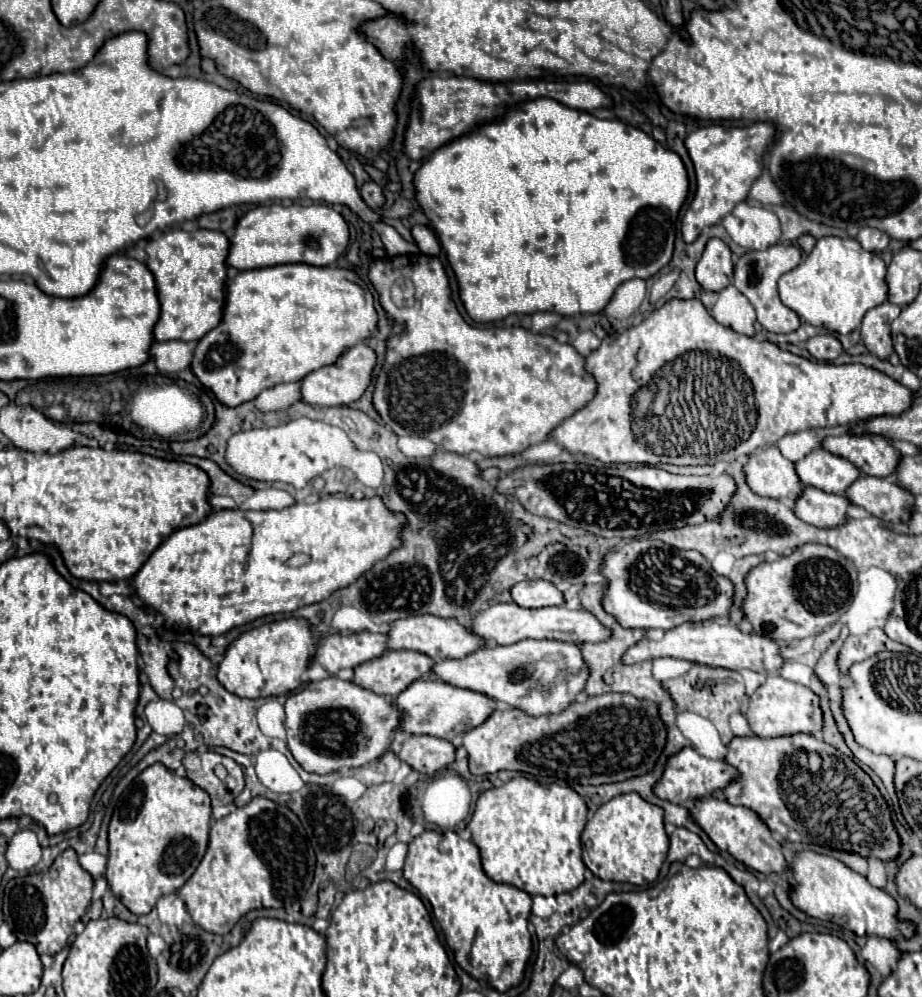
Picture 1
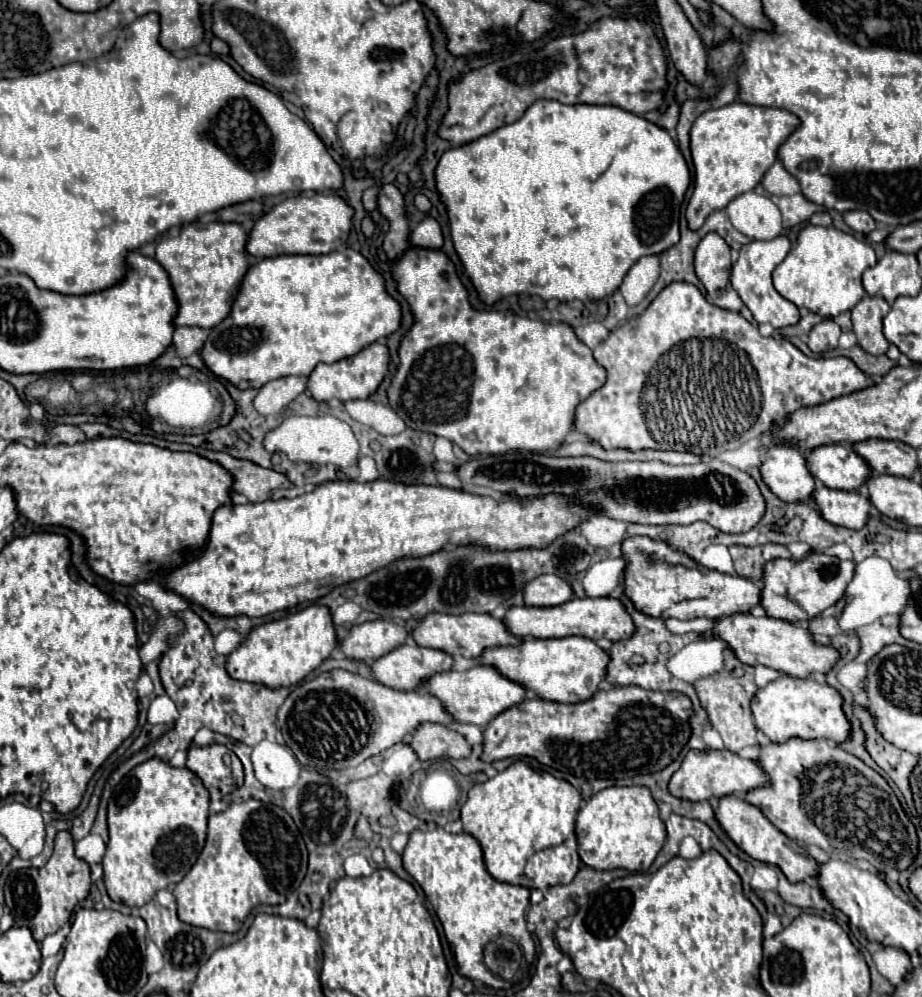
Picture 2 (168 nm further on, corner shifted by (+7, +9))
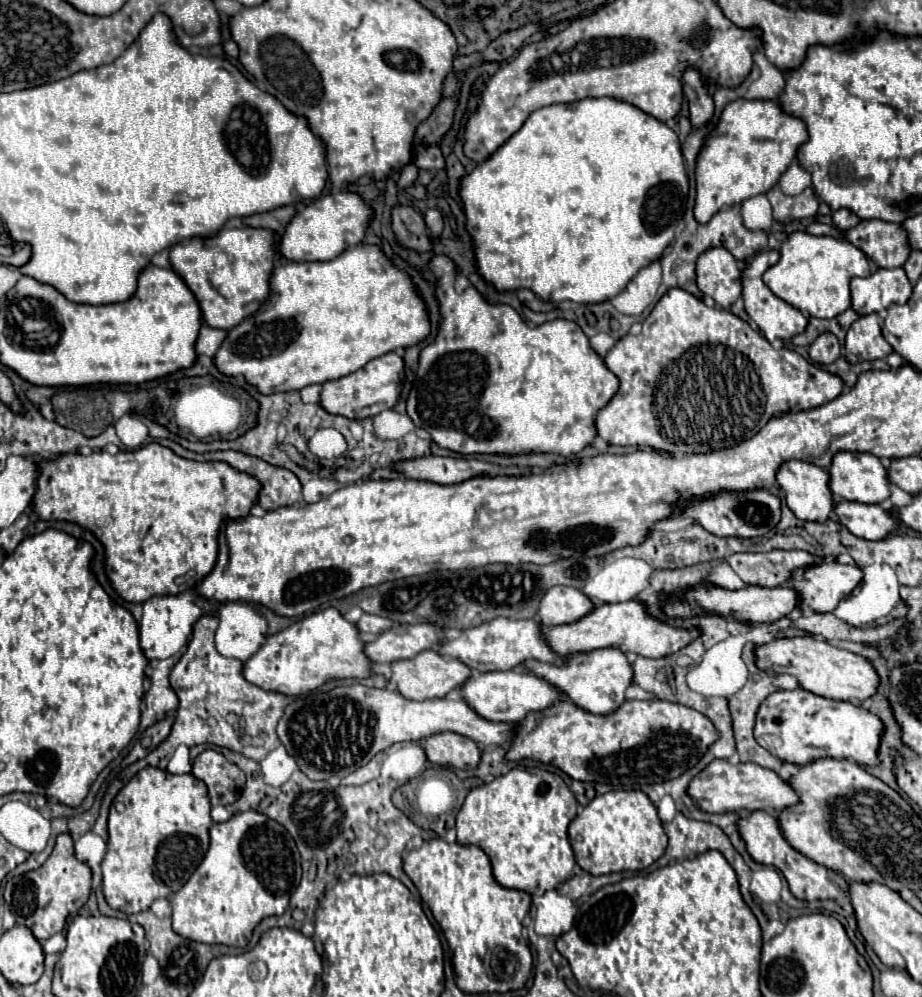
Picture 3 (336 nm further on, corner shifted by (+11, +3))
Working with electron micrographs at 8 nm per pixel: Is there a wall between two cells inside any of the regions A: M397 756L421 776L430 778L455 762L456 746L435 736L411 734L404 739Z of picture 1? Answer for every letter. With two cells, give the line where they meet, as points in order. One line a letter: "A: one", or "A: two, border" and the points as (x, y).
A: one

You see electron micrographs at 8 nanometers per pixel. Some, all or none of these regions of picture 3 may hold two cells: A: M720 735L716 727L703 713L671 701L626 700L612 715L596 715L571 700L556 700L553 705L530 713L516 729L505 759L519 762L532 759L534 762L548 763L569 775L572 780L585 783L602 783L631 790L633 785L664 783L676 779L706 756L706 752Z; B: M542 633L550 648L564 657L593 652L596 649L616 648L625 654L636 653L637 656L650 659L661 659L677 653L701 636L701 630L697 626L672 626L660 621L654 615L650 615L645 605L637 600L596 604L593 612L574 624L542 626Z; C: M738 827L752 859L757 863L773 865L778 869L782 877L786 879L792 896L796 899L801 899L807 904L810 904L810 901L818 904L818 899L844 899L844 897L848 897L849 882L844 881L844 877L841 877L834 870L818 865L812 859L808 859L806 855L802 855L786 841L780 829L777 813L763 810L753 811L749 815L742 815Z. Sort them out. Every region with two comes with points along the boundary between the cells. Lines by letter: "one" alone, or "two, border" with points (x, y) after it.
A: one
B: one
C: one

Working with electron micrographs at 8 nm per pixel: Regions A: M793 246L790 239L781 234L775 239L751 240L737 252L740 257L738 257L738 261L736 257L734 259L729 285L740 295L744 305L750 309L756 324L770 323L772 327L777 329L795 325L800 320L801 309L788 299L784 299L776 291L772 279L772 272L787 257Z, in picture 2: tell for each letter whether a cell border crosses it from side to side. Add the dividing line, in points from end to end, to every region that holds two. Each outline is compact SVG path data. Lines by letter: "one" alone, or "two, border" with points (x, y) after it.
A: one

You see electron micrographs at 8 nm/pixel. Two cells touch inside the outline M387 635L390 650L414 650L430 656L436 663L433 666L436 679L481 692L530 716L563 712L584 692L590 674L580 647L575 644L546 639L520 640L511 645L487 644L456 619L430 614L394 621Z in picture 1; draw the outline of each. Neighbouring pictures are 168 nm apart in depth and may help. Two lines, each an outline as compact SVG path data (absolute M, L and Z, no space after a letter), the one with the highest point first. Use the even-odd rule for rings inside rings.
M430 614L394 621L387 635L388 649L421 652L421 654L430 656L435 663L445 659L461 659L487 645L483 637L478 636L470 627L463 626L456 619L445 619Z
M546 639L520 640L511 645L488 643L461 659L437 661L433 673L447 684L481 692L530 716L563 712L584 692L590 674L580 647Z

